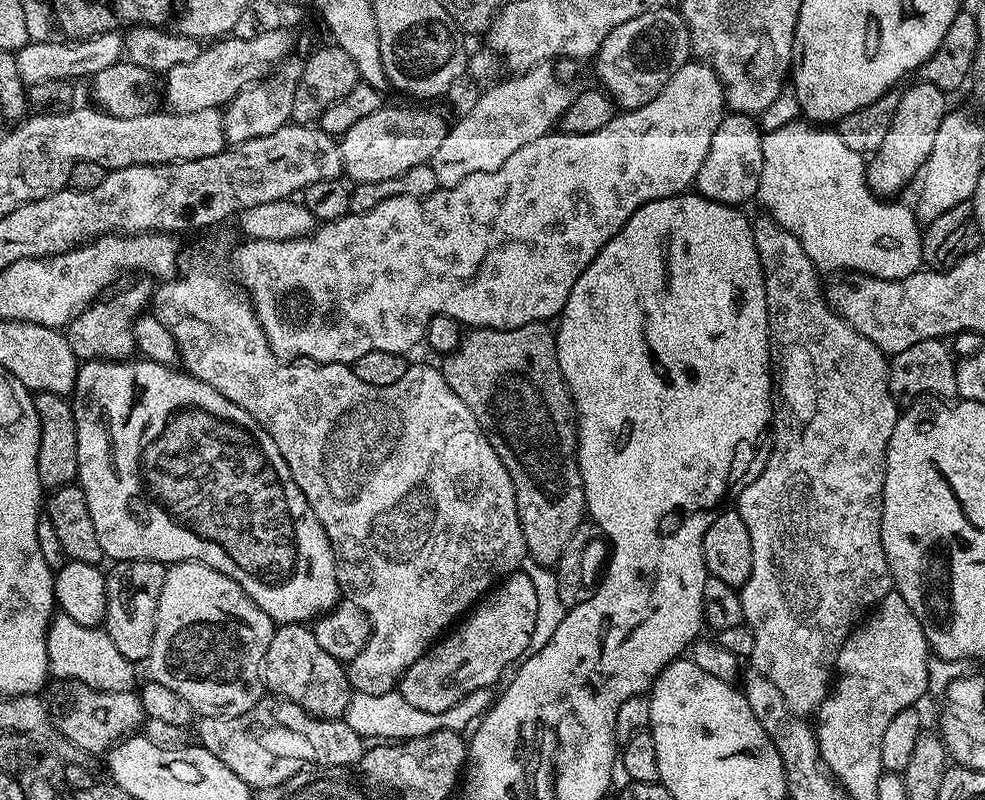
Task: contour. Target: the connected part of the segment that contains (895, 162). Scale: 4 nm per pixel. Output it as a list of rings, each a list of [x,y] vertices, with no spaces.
[[[917,79],[915,83],[910,85],[905,92],[901,91],[899,93],[898,106],[894,110],[894,118],[890,122],[890,130],[886,130],[886,138],[883,140],[882,146],[878,146],[878,150],[871,153],[864,169],[864,177],[868,183],[868,189],[877,198],[899,197],[896,195],[911,180],[913,183],[919,177],[926,158],[930,158],[930,150],[934,150],[934,138],[938,135],[938,126],[942,126],[942,118],[950,111],[949,97],[941,88],[921,79]]]

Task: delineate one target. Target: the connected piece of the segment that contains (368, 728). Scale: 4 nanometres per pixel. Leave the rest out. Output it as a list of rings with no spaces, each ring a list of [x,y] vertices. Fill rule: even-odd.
[[[491,687],[476,689],[466,694],[461,701],[443,710],[441,713],[431,713],[418,710],[402,698],[399,691],[393,690],[386,694],[362,694],[353,692],[350,698],[350,706],[346,713],[346,719],[350,730],[363,736],[368,742],[416,742],[420,736],[428,735],[434,731],[454,731],[463,733],[464,728],[471,729],[492,706],[494,692]]]

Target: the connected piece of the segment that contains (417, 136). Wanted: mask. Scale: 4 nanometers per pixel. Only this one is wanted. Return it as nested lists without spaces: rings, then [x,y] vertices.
[[[381,106],[374,110],[374,114],[354,122],[354,126],[350,126],[350,130],[346,130],[338,140],[343,175],[356,184],[386,182],[386,178],[398,178],[398,174],[406,174],[410,166],[429,163],[442,138],[446,138],[450,124],[438,113],[431,112],[428,109],[431,107],[420,107],[424,108]]]

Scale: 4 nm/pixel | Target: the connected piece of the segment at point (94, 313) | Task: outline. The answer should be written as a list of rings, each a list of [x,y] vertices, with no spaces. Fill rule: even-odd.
[[[148,278],[133,280],[136,280],[133,284],[128,284],[125,288],[117,287],[108,294],[113,296],[105,295],[83,308],[63,329],[64,337],[68,340],[70,350],[76,355],[77,361],[126,360],[137,351],[133,321],[149,307],[154,284]]]

